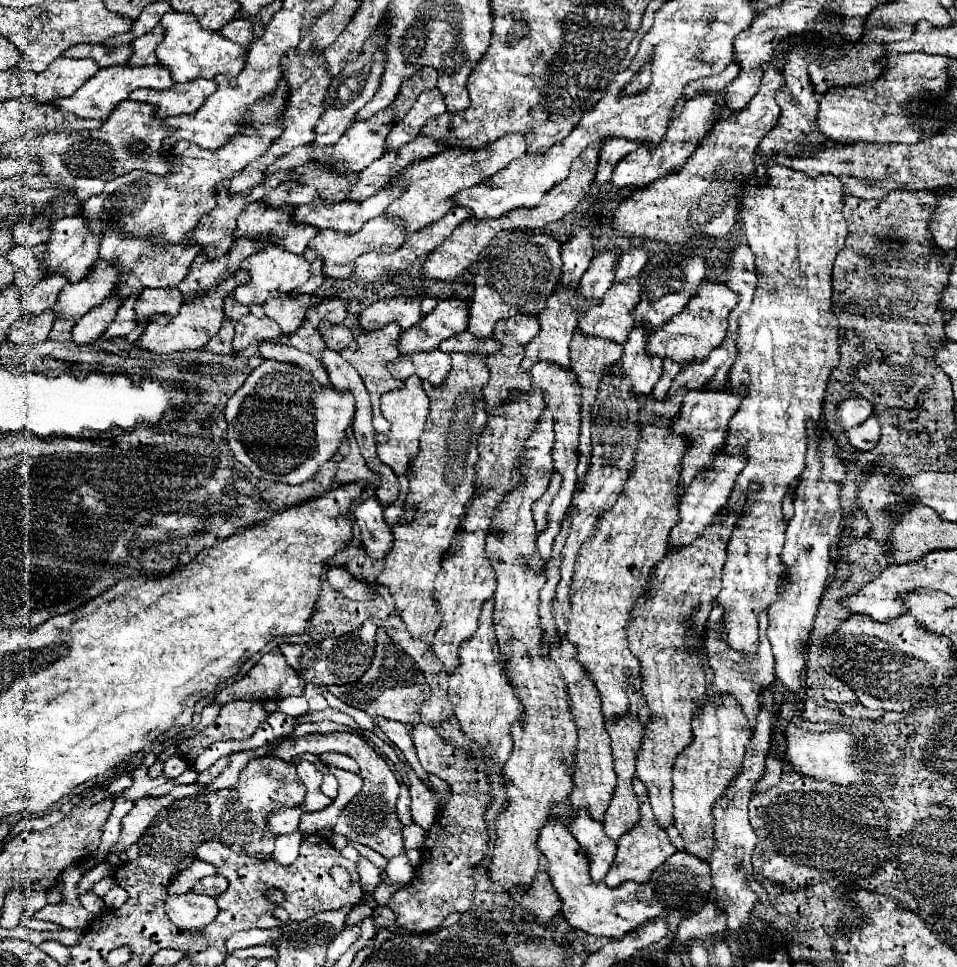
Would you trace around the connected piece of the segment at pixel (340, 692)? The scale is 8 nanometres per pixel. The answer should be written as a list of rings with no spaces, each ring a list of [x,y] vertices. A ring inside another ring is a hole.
[[[380,626],[376,630],[376,650],[370,668],[366,674],[354,682],[354,684],[342,684],[342,686],[328,686],[328,690],[346,702],[348,706],[360,708],[366,714],[382,716],[388,720],[398,720],[406,726],[416,726],[420,722],[420,708],[422,702],[430,698],[430,686],[422,670],[416,666],[416,662],[394,642]]]

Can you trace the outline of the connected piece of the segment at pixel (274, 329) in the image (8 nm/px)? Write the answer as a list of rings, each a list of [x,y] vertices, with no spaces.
[[[248,314],[248,316],[238,320],[236,336],[234,336],[232,346],[234,346],[234,352],[240,352],[242,348],[246,348],[250,344],[256,346],[264,340],[276,340],[280,336],[282,336],[282,332],[278,330],[278,324],[274,320],[270,320],[266,316],[256,318],[256,316]]]

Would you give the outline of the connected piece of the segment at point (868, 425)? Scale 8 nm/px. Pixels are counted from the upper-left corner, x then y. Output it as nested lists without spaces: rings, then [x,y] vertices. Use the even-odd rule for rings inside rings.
[[[870,416],[862,426],[856,426],[856,428],[850,428],[846,432],[850,444],[856,448],[856,450],[874,450],[876,444],[878,444],[878,438],[880,438],[880,420],[878,416]]]

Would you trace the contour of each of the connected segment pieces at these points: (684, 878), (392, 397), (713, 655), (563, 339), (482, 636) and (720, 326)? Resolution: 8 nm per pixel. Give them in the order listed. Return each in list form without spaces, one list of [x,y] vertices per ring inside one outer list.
[[[548,820],[540,832],[538,848],[548,860],[548,874],[556,892],[562,898],[562,914],[570,926],[606,938],[622,938],[628,932],[638,930],[648,920],[662,920],[668,926],[668,934],[674,936],[678,924],[702,910],[708,902],[712,890],[710,864],[692,856],[690,852],[672,854],[654,874],[650,874],[650,882],[636,884],[626,882],[618,888],[608,888],[604,882],[592,882],[588,874],[588,862],[582,854],[582,848],[568,834],[566,826],[558,820]]]
[[[410,376],[410,378],[404,380],[404,388],[394,390],[394,392],[390,390],[380,400],[382,400],[382,414],[390,422],[390,430],[386,434],[376,432],[378,456],[394,470],[394,474],[402,482],[402,492],[400,492],[398,500],[384,508],[384,520],[386,520],[386,524],[390,528],[394,528],[400,522],[400,518],[410,520],[410,510],[404,508],[404,498],[406,498],[406,492],[408,492],[410,476],[412,476],[412,470],[410,470],[412,458],[418,452],[418,440],[420,440],[420,434],[424,432],[424,424],[426,424],[426,416],[428,416],[428,396],[426,396],[426,392],[422,388],[422,380]]]
[[[710,628],[708,630],[708,642],[706,642],[706,650],[708,650],[708,660],[710,660],[710,666],[716,674],[716,682],[714,682],[714,692],[728,692],[732,694],[744,714],[748,716],[750,720],[750,726],[754,726],[756,722],[756,716],[760,712],[760,692],[764,686],[768,686],[776,676],[774,676],[774,656],[772,656],[772,648],[770,648],[770,642],[766,638],[766,634],[758,636],[760,644],[758,644],[758,650],[756,654],[748,656],[748,654],[738,654],[734,650],[730,650],[730,646],[726,646],[726,642],[720,642],[720,636]]]
[[[558,286],[558,290],[548,298],[546,308],[540,312],[540,334],[536,338],[532,338],[526,344],[526,354],[522,360],[522,368],[530,370],[538,360],[550,360],[554,364],[564,366],[566,370],[570,368],[570,360],[568,360],[568,344],[572,340],[572,334],[578,326],[578,318],[582,312],[586,312],[592,304],[602,302],[602,300],[594,300],[594,298],[584,298],[578,288],[570,288],[570,286]]]
[[[488,598],[482,606],[480,626],[460,648],[460,664],[456,666],[454,674],[450,674],[450,700],[454,704],[454,714],[460,720],[464,734],[476,740],[486,754],[498,762],[500,766],[508,760],[514,740],[510,726],[522,714],[522,704],[516,696],[516,688],[504,674],[500,660],[494,654],[494,628],[492,628],[492,612],[494,612],[494,598]]]
[[[704,282],[694,298],[686,304],[686,308],[676,314],[676,318],[670,318],[666,326],[660,326],[650,334],[648,338],[648,354],[660,356],[660,358],[672,358],[674,362],[688,366],[692,360],[706,358],[716,346],[722,344],[728,330],[728,314],[736,304],[740,302],[738,294],[732,292],[722,282]]]

